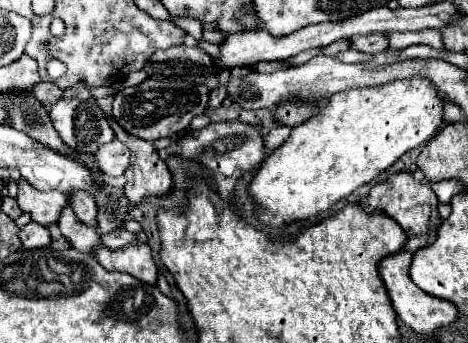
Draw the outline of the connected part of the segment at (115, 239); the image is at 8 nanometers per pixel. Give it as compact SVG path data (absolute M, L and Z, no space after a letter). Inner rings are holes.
M123 229L120 230L113 231L112 233L108 234L101 234L103 245L112 250L117 250L132 243L136 239L136 236L133 233Z

